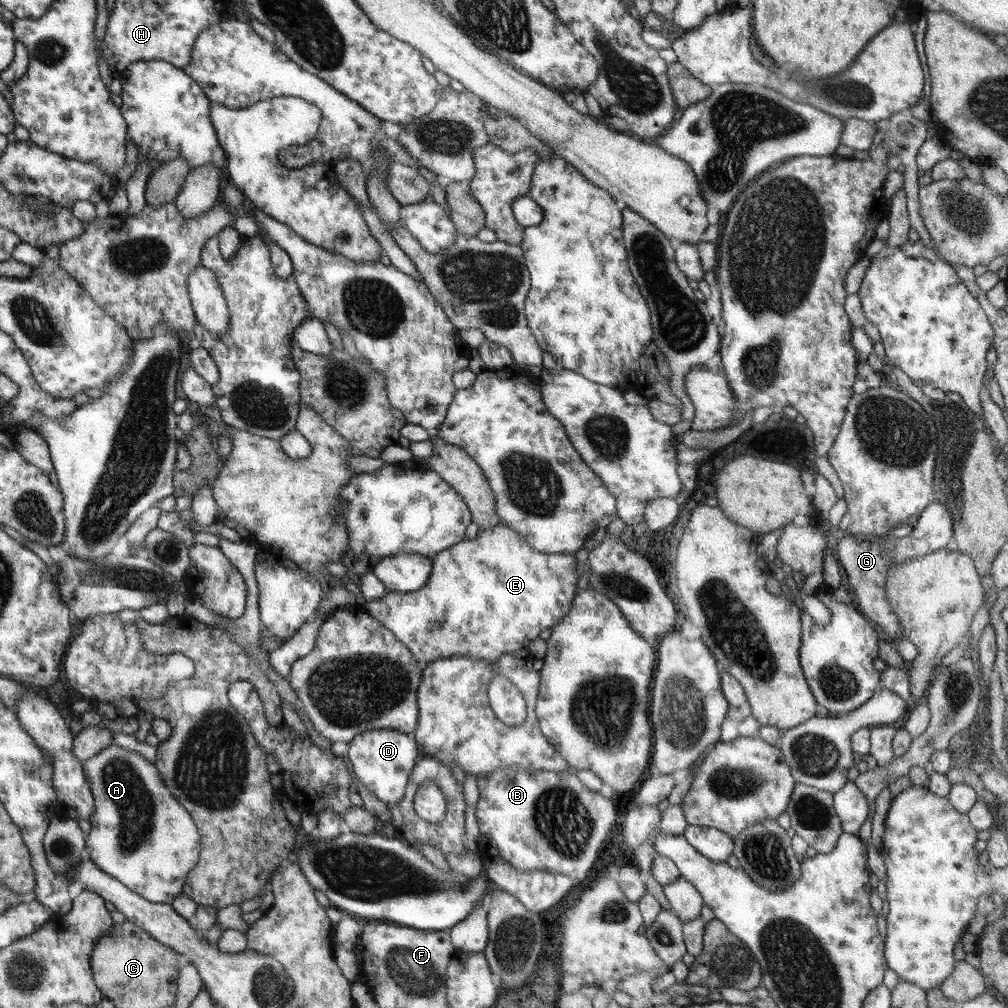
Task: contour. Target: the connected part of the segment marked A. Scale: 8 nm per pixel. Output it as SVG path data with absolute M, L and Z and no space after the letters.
M112 744L84 764L95 797L95 812L90 818L90 832L86 834L85 856L146 900L171 904L183 893L187 876L202 854L202 838L195 820L164 784L159 769L138 753Z

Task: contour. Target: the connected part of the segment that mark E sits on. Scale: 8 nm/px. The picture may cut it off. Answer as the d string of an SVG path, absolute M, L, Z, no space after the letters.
M501 521L488 530L480 530L474 539L467 539L460 541L458 544L452 545L450 548L444 549L432 558L434 562L434 570L431 574L431 579L425 587L420 588L420 591L416 592L393 592L389 591L384 597L366 601L362 606L367 609L367 612L375 617L384 627L391 630L395 634L396 638L402 641L411 651L414 653L416 660L422 663L431 663L438 659L448 658L452 655L467 656L470 659L485 660L487 663L496 663L497 660L508 653L514 653L516 650L522 648L528 648L528 645L533 640L536 640L540 633L548 628L553 629L556 624L564 619L564 616L568 615L568 611L572 606L572 600L576 596L578 586L578 574L577 574L577 558L572 553L565 554L550 554L536 552L525 540L525 537L519 532L512 530L508 525Z

